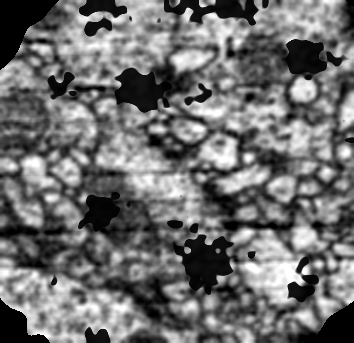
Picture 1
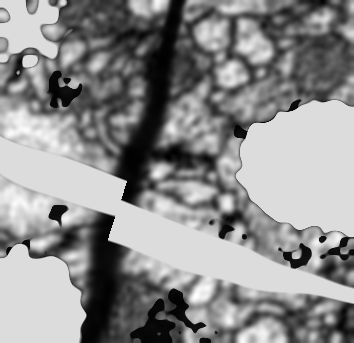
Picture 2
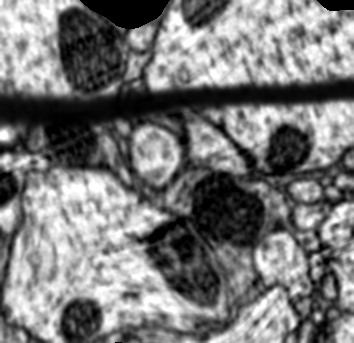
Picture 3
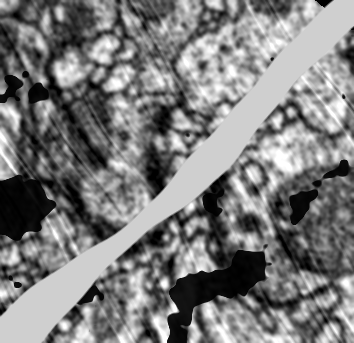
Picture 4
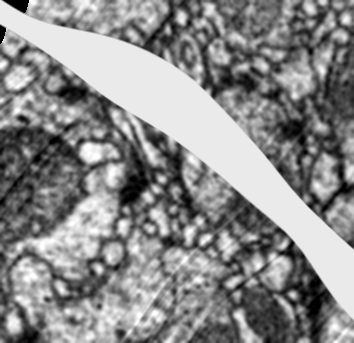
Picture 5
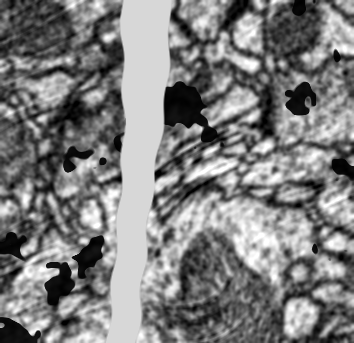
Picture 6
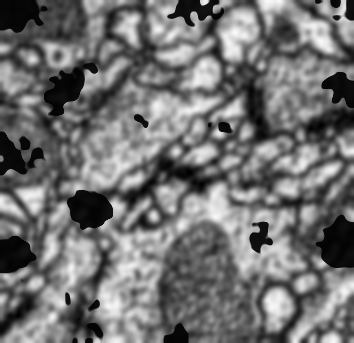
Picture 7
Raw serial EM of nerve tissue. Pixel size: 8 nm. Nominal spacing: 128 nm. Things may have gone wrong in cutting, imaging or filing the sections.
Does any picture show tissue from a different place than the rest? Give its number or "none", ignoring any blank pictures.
3

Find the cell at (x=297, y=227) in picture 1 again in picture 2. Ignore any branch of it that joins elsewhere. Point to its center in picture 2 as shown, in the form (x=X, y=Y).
(x=37, y=245)

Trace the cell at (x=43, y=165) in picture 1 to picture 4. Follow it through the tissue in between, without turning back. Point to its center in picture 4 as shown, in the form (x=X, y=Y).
(x=101, y=52)

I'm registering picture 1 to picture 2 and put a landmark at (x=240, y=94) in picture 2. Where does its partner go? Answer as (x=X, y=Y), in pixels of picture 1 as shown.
(x=79, y=156)

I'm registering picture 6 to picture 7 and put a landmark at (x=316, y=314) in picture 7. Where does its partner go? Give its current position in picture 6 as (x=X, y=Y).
(x=328, y=309)

